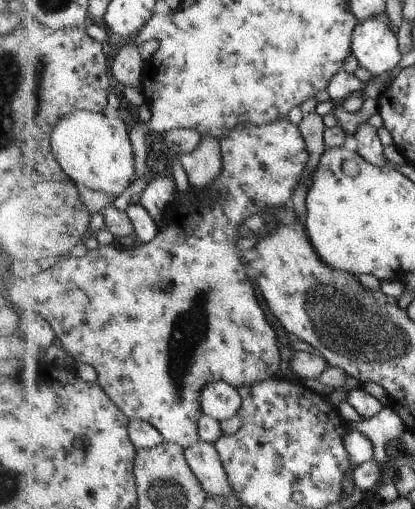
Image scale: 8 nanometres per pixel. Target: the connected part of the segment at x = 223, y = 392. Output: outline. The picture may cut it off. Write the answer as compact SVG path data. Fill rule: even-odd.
M210 383L202 396L203 412L220 422L240 416L244 407L243 392L230 383Z

